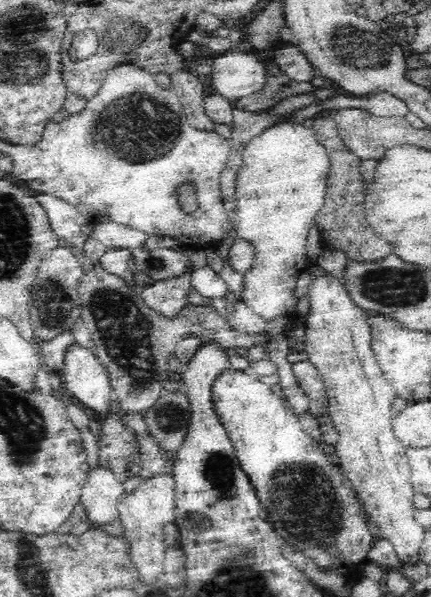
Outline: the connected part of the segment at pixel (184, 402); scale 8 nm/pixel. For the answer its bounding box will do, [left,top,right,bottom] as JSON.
[143,387,192,454]

